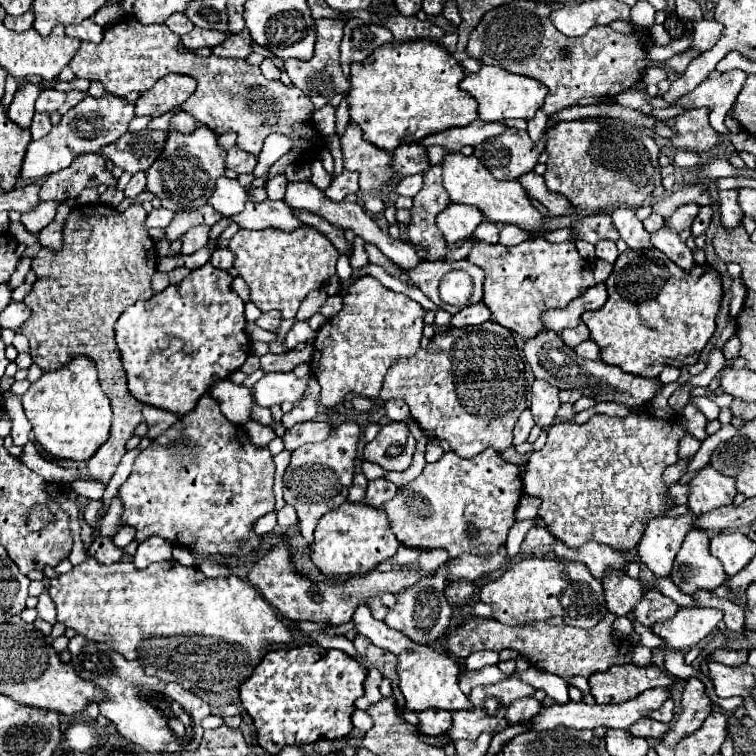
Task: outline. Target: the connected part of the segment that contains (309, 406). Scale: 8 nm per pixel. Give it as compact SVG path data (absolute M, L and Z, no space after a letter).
M312 376L308 382L306 395L294 405L292 411L288 411L282 417L282 423L286 429L290 429L296 423L304 423L304 421L312 421L316 417L318 411L318 393L320 393L320 386L315 377Z

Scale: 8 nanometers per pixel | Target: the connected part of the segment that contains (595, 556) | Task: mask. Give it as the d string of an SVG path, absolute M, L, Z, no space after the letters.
M594 541L578 547L578 549L570 549L564 543L556 543L554 555L560 561L584 563L596 579L602 579L608 567L618 569L618 571L626 571L626 559L622 557L622 553L610 549L608 545L600 545L600 543L594 543Z

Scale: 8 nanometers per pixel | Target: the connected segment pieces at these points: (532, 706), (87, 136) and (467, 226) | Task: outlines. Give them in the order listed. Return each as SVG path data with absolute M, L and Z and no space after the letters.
M522 697L518 701L514 701L506 713L508 725L516 725L516 723L524 723L528 719L532 719L532 715L536 715L536 711L540 711L540 703L534 697Z
M106 93L100 99L86 97L76 107L72 107L66 115L62 115L62 121L52 127L52 131L28 145L28 153L24 157L22 165L22 179L44 179L60 169L66 169L72 165L76 155L82 153L98 153L104 145L114 143L120 135L126 133L128 123L134 119L134 105L124 103L120 97Z
M452 203L438 215L438 227L444 233L448 245L456 245L458 241L472 237L482 219L484 217L480 215L480 211L476 211L476 207Z

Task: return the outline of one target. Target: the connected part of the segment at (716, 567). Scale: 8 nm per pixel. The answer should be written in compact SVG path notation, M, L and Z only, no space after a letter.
M704 529L690 531L674 559L670 579L686 595L694 595L700 589L714 591L728 579L720 561L708 551L708 543L710 537Z

